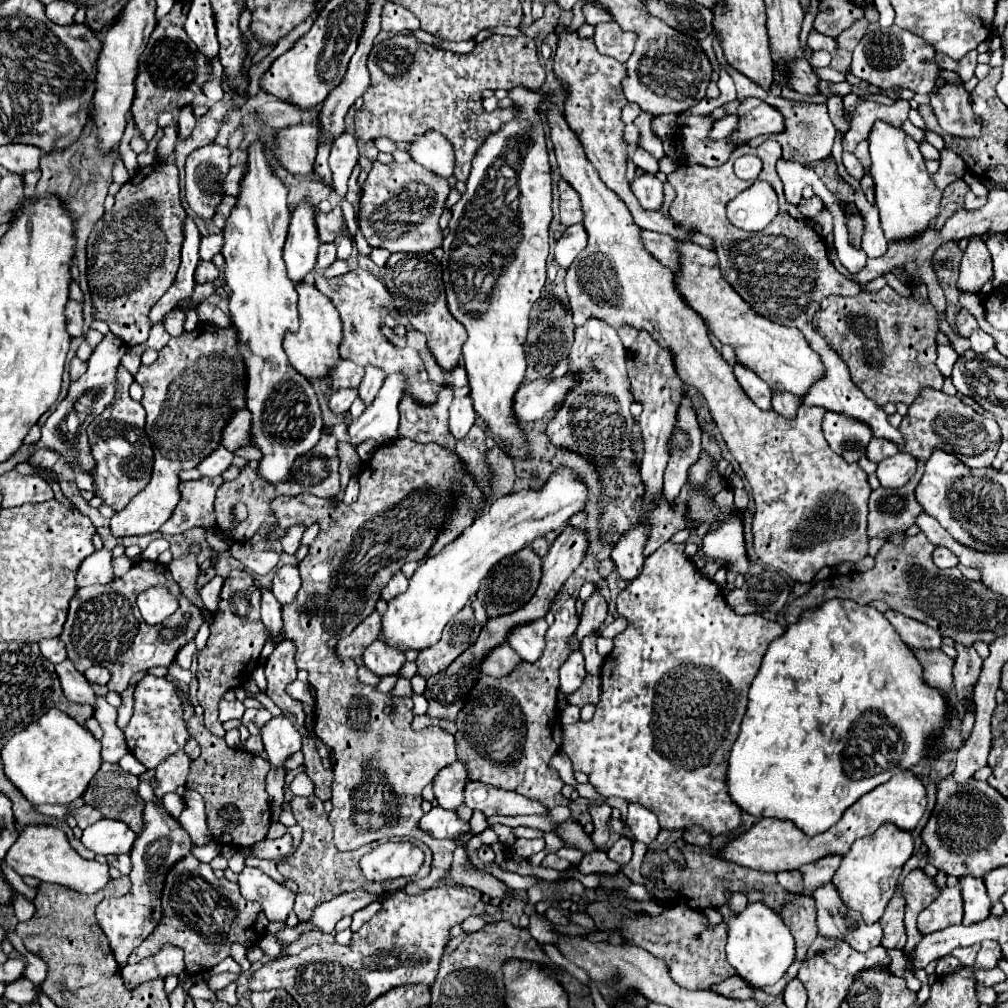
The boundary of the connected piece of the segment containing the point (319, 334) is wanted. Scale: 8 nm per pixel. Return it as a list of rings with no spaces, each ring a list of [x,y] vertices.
[[[299,282],[297,284],[299,292],[299,320],[301,326],[297,332],[287,332],[283,340],[283,350],[291,362],[291,366],[307,376],[307,378],[323,378],[327,376],[329,368],[339,360],[337,346],[341,342],[341,318],[333,306],[333,302],[321,294],[313,284]]]

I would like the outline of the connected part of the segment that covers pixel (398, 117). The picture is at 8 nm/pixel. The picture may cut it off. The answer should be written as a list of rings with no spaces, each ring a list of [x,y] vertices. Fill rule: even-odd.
[[[393,36],[381,44],[377,44],[369,54],[369,74],[371,74],[371,86],[363,94],[363,108],[355,114],[355,134],[361,140],[377,140],[377,138],[389,138],[393,142],[413,142],[419,136],[423,136],[429,130],[437,130],[445,134],[455,148],[457,154],[457,180],[467,180],[471,172],[471,162],[481,148],[481,144],[487,140],[487,136],[497,132],[503,123],[513,120],[517,112],[485,112],[481,104],[481,92],[485,88],[515,88],[524,86],[529,89],[538,89],[545,82],[545,70],[541,68],[537,60],[535,42],[529,36],[497,36],[483,40],[477,44],[477,48],[469,54],[457,54],[451,50],[439,50],[431,44],[419,42],[415,36]]]

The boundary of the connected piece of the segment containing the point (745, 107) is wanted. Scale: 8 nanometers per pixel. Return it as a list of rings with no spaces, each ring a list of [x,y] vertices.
[[[759,98],[743,100],[739,108],[739,128],[731,134],[733,142],[749,142],[759,134],[773,134],[785,130],[785,118],[775,108]]]

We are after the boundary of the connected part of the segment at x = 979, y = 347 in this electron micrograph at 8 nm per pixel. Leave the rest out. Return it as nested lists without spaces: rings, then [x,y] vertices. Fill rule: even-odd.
[[[973,330],[973,334],[969,336],[969,342],[971,342],[971,350],[977,352],[977,354],[985,354],[987,350],[995,348],[993,336],[983,332],[983,330]]]

